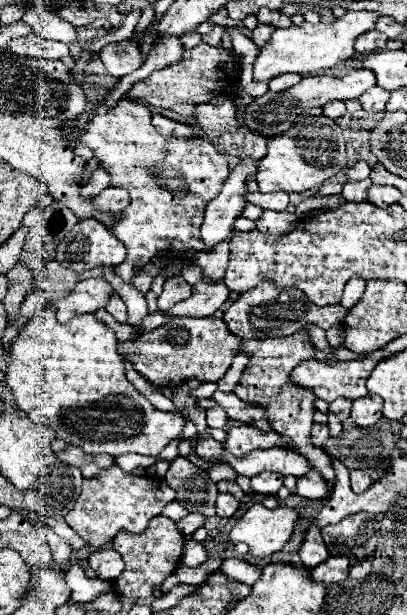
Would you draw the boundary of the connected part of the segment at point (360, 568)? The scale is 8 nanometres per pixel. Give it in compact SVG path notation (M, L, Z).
M365 560L356 563L352 569L350 569L350 577L356 580L363 580L372 572L372 561Z

